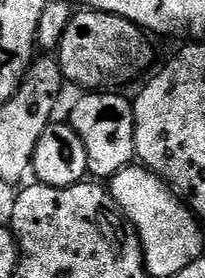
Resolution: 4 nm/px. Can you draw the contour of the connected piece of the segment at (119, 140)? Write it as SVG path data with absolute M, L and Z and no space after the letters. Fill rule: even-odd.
M90 91L70 109L68 124L80 135L84 151L88 151L88 174L91 178L111 179L118 172L133 166L136 161L136 127L131 98L121 97L118 91Z

